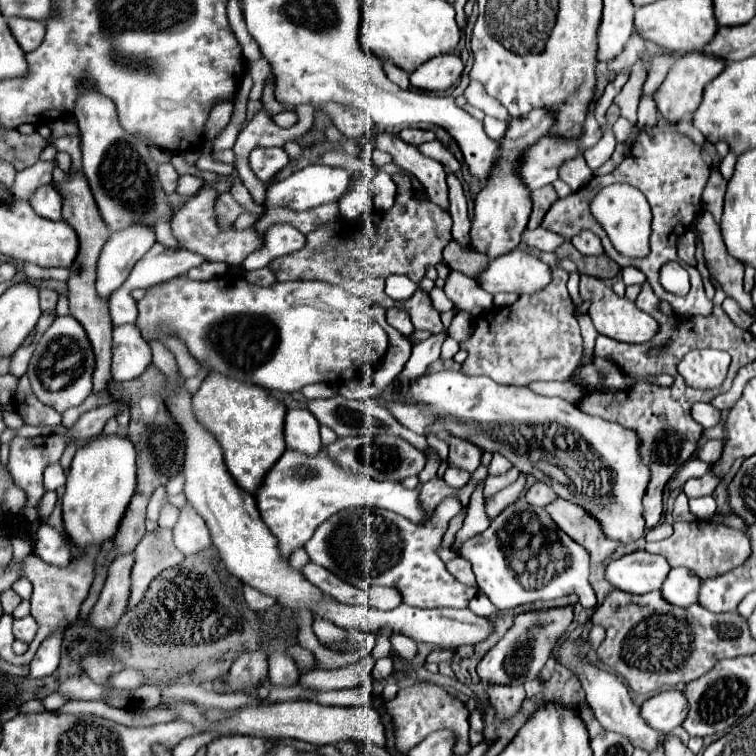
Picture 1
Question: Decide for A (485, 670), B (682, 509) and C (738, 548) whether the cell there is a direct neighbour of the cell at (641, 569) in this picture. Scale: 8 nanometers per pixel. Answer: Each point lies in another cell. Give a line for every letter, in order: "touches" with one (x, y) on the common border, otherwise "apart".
A: apart
B: apart
C: touches (657, 553)

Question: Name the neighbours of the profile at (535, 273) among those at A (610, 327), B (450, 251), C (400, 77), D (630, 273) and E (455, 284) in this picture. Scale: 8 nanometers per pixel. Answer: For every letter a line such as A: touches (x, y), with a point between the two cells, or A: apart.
A: apart
B: touches (483, 270)
C: apart
D: apart
E: touches (485, 288)

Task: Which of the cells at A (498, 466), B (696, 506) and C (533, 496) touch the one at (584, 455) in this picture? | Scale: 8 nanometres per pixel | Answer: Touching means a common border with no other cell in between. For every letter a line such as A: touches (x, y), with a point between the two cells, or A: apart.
A: touches (503, 456)
B: apart
C: touches (549, 487)

